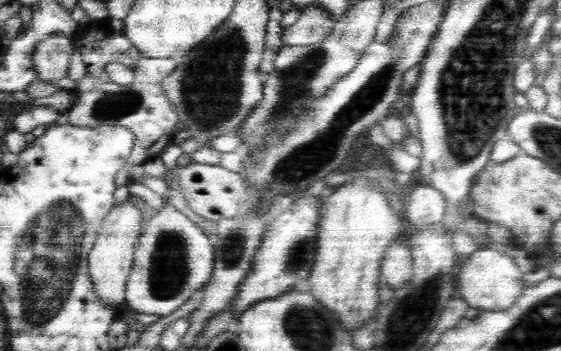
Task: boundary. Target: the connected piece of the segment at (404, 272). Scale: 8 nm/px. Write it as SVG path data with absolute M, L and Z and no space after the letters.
M393 241L388 245L380 263L380 280L390 288L401 287L412 276L413 258L408 245L402 241Z

